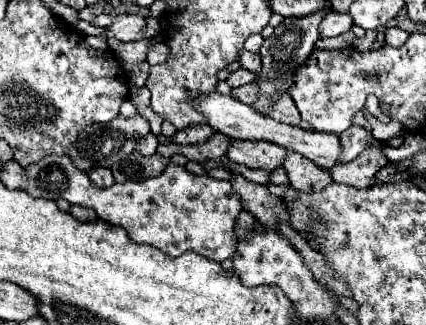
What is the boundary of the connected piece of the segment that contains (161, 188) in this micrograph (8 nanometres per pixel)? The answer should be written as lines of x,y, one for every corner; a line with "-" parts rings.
50,154
26,168
24,190
34,198
64,198
70,204
94,208
100,220
124,228
134,242
150,244
174,258
184,252
196,252
208,260
222,262
232,258
236,250
234,220
242,206
238,194
232,190
232,184
210,176
196,176
184,166
168,164
168,168
156,178
112,184
110,188
100,190
90,182
86,172
78,170
70,162
66,154

